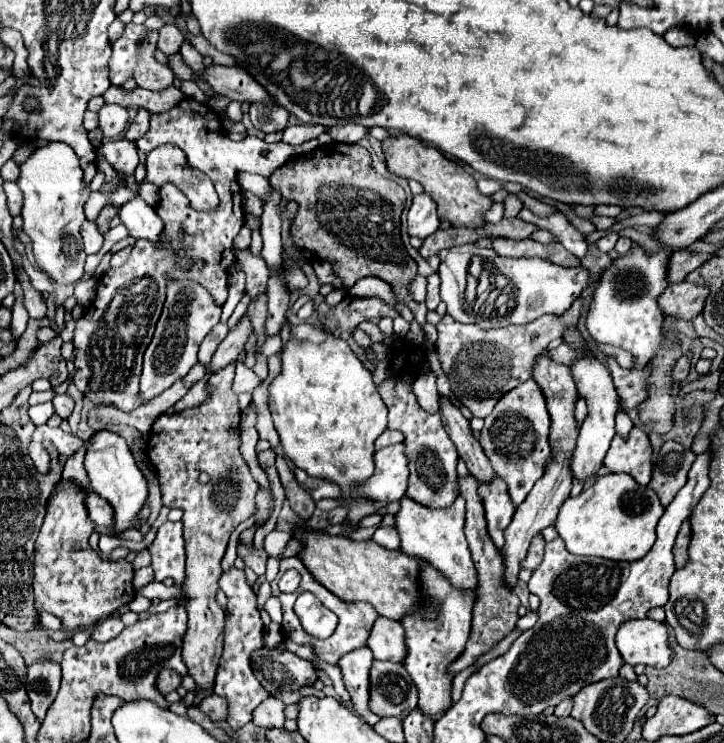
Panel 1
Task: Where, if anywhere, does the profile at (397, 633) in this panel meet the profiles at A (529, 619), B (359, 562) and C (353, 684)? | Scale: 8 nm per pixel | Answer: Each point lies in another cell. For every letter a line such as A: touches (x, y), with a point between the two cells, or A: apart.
A: apart
B: touches (388, 617)
C: touches (371, 651)

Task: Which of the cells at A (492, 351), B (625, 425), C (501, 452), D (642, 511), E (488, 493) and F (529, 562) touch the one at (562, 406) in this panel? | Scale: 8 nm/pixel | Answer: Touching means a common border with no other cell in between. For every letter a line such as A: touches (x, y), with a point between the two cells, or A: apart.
A: touches (534, 361)
B: apart
C: touches (548, 437)
D: touches (558, 510)
E: touches (506, 527)
F: touches (528, 548)

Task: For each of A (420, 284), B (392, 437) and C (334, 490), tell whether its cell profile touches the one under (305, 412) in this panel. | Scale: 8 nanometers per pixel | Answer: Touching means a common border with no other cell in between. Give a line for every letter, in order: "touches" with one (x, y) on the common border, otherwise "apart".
A: apart
B: touches (376, 438)
C: touches (322, 478)

